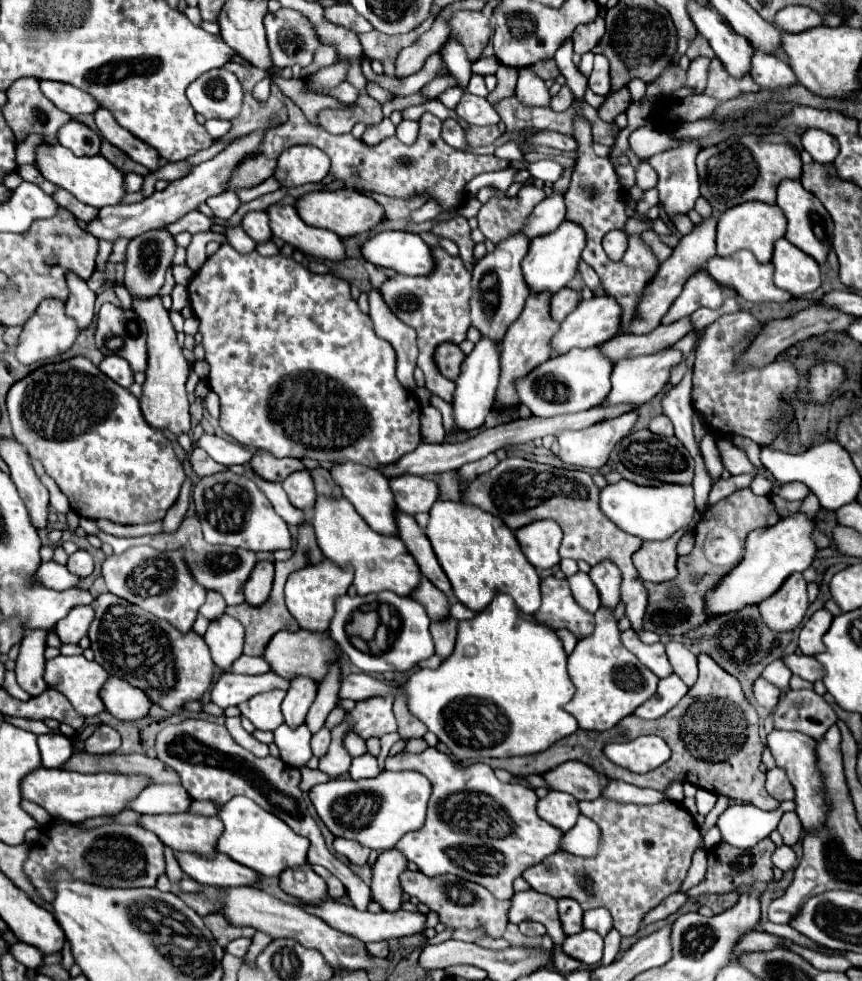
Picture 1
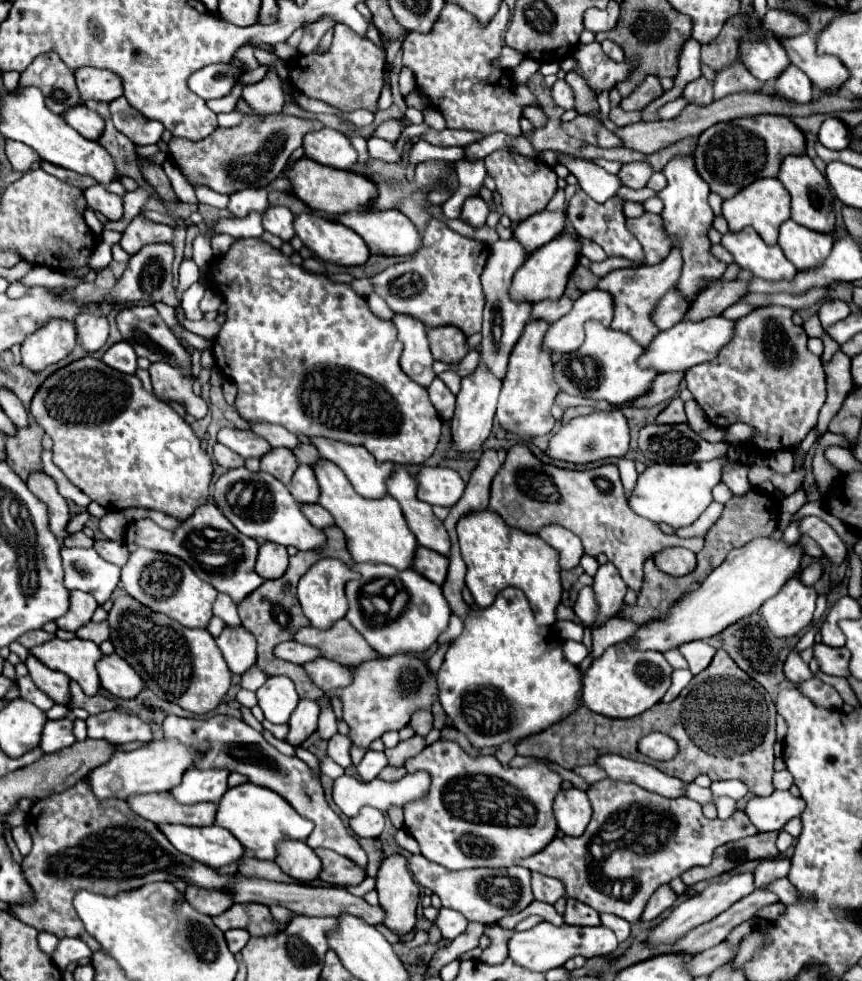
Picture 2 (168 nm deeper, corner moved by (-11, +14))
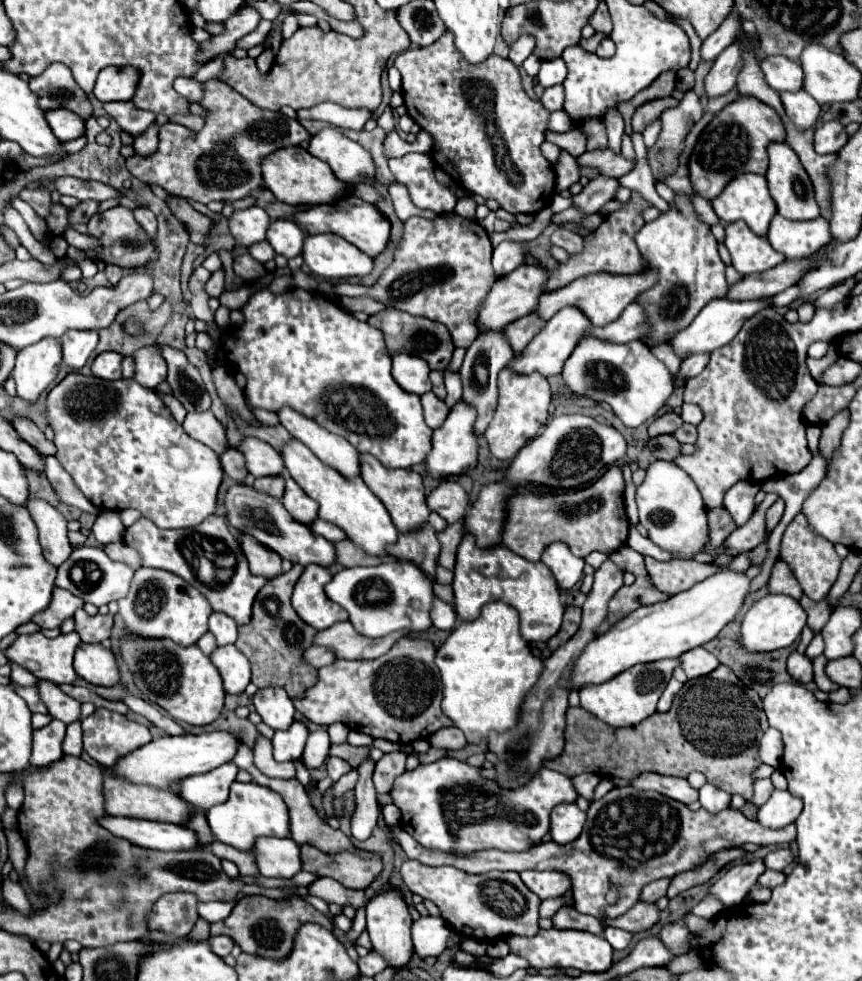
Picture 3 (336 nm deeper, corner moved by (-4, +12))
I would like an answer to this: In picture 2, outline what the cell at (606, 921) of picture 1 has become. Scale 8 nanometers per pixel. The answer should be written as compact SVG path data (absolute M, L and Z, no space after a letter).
M601 914L601 924L607 926L607 928L611 928L615 932L615 936L617 936L619 942L623 942L629 936L629 926L631 924L627 920L615 916L615 914Z

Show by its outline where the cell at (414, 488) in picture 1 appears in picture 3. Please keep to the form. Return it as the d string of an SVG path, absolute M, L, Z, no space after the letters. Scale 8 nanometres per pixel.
M442 482L428 498L428 508L438 512L448 524L462 520L470 508L470 498L456 482Z

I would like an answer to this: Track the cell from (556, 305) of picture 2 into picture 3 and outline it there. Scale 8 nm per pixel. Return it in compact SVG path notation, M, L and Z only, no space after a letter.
M530 314L530 316L522 316L516 322L512 322L510 326L506 326L506 330L502 334L514 352L522 352L542 326L544 326L544 320L538 320L536 314Z

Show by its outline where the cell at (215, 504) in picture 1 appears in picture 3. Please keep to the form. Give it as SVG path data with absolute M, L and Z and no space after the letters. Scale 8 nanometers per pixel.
M244 484L232 486L228 490L228 494L226 494L224 506L228 510L226 518L228 518L228 522L230 522L230 526L234 530L254 536L260 544L264 544L266 548L278 552L284 560L290 560L292 564L300 564L300 566L318 564L318 566L328 568L336 560L336 550L334 550L334 544L332 542L340 542L340 540L346 540L348 538L342 528L334 526L332 522L324 522L324 520L316 520L316 522L310 524L310 528L316 532L314 534L306 524L294 522L294 518L290 518L290 514L280 504L280 500L270 498L266 494L260 494L252 486L244 486Z

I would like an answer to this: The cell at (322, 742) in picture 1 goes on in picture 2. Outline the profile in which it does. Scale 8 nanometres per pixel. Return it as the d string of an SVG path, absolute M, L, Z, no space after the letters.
M335 734L329 738L329 748L327 754L343 768L351 766L351 758L349 758L349 748L351 748L351 740L343 734Z

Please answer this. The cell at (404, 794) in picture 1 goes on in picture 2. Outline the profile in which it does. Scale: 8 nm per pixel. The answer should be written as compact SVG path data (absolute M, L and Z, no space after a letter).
M407 772L403 778L399 780L393 780L393 782L387 782L387 780L381 780L379 776L373 778L371 782L363 782L355 776L349 776L349 774L343 774L341 778L337 778L333 782L333 800L335 804L341 808L341 812L349 818L357 816L359 810L363 806L371 806L371 808L377 808L383 816L389 816L389 810L391 808L405 808L409 802L415 802L415 800L423 800L427 794L429 794L429 786L431 786L431 776L429 772Z

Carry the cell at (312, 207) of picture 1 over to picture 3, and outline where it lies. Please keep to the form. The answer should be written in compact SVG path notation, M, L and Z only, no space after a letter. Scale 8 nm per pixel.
M286 146L276 150L274 154L268 154L262 158L262 180L264 186L280 200L292 206L314 206L314 204L330 204L336 202L344 190L346 184L338 182L332 174L332 170L318 158L314 158L306 148L302 146Z

